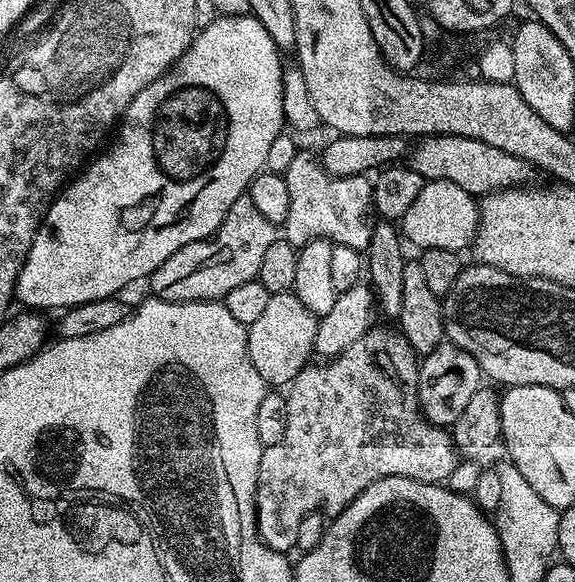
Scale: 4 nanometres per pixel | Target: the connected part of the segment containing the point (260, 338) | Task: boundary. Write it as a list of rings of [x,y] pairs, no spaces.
[[[294,293],[274,294],[270,304],[266,304],[266,309],[258,315],[258,320],[248,327],[248,351],[250,360],[254,368],[258,368],[258,376],[269,387],[284,388],[296,379],[298,372],[302,372],[304,367],[309,365],[313,357],[314,336],[316,335],[317,319],[298,300]]]

